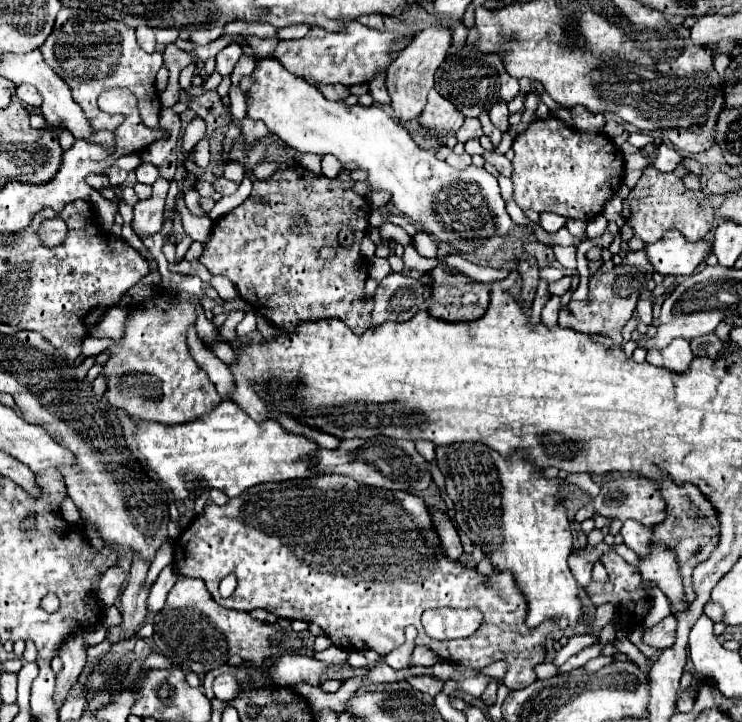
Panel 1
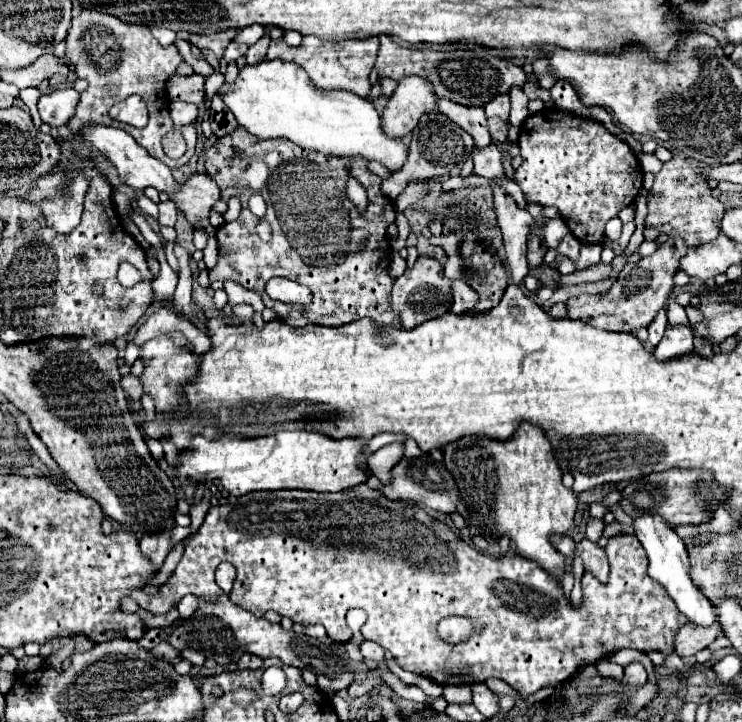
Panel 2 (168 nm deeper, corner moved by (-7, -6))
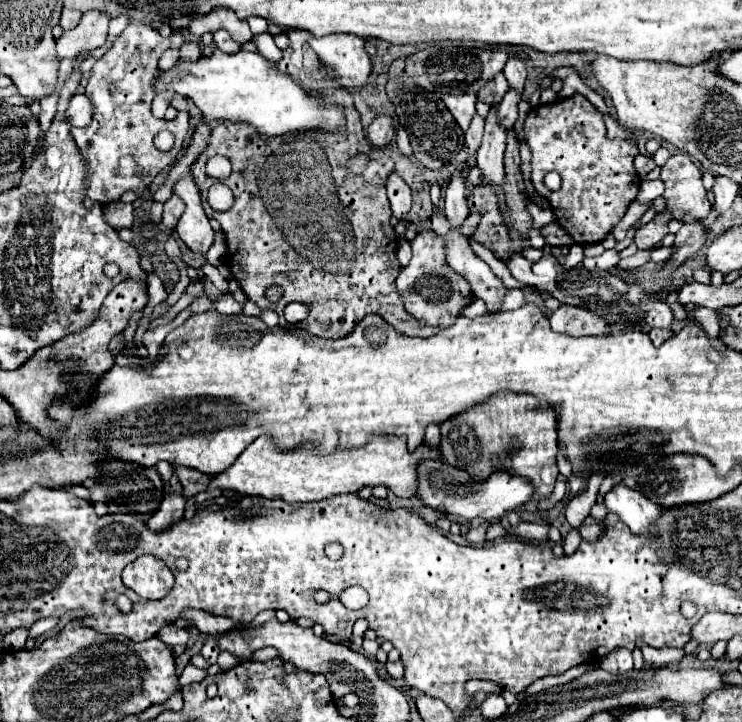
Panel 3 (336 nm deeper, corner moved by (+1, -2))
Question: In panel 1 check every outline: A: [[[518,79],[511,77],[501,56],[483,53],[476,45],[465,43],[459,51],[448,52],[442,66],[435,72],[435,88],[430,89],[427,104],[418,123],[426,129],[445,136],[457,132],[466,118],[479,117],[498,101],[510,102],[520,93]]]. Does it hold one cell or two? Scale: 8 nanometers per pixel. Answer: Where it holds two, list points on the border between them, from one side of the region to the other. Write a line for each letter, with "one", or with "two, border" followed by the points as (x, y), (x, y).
A: two, border (435, 87), (438, 92), (450, 100), (466, 117)

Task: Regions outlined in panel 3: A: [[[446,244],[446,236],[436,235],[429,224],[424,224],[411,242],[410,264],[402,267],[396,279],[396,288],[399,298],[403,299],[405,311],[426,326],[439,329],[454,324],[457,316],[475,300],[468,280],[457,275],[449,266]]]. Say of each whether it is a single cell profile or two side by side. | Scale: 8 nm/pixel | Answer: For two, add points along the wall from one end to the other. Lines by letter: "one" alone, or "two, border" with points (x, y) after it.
A: one

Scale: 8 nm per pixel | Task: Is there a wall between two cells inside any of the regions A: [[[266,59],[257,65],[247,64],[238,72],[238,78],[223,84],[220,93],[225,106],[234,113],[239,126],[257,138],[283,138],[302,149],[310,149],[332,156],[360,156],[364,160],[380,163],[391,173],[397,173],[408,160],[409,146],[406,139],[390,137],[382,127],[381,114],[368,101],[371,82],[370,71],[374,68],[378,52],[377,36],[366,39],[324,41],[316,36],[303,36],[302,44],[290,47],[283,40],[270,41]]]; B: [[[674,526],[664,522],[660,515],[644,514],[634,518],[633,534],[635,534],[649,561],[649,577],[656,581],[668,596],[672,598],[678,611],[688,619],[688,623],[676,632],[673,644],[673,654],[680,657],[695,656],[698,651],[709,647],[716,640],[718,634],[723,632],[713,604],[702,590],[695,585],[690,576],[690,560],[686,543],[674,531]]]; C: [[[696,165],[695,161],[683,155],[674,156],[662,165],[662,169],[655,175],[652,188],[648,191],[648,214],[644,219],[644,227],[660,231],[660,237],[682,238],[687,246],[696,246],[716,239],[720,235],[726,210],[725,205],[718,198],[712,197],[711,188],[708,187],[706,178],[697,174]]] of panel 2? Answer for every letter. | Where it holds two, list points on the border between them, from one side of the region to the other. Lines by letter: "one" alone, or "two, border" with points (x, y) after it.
A: two, border (265, 59), (279, 58), (295, 62), (308, 79), (322, 90), (342, 89), (366, 98)
B: two, border (689, 622), (704, 626), (716, 623)
C: one

